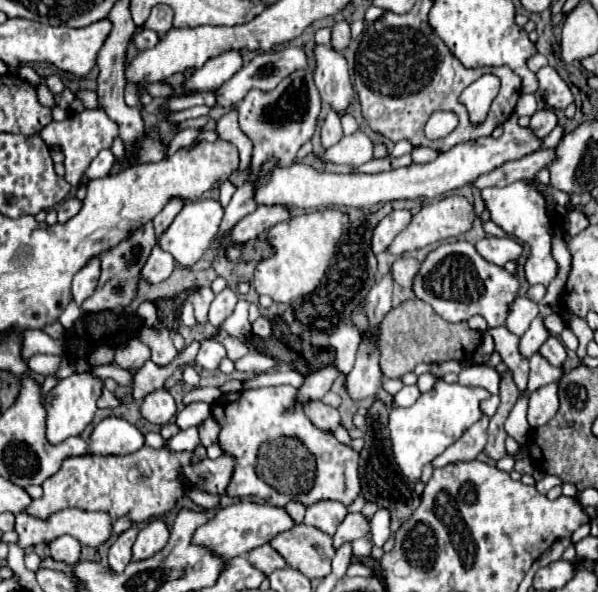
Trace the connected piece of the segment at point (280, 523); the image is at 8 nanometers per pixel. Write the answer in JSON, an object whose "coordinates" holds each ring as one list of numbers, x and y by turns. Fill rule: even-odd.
{"coordinates":[[242,500,228,508,220,508,218,514,204,526,200,526,194,534,194,544,204,544,212,552,220,554,222,558,234,558,250,554,254,548,268,544,276,534,288,532,296,522,282,506,272,506,268,502,248,502]]}

